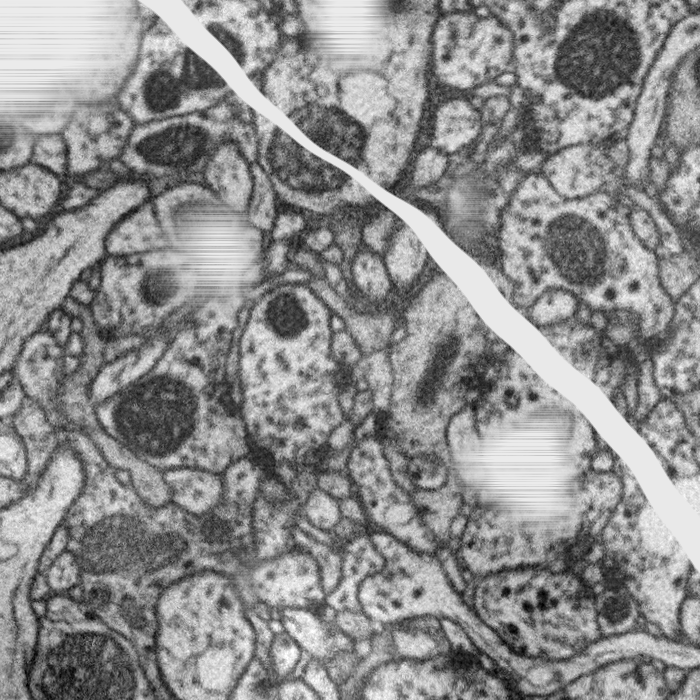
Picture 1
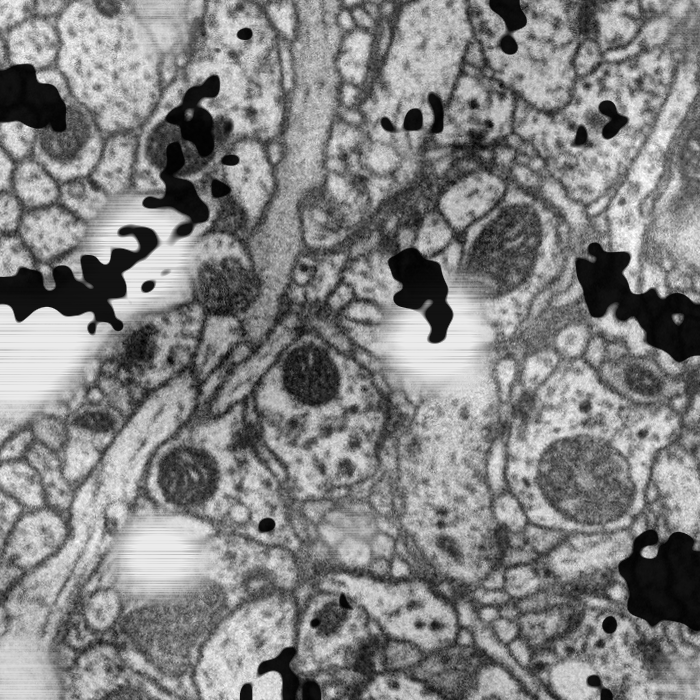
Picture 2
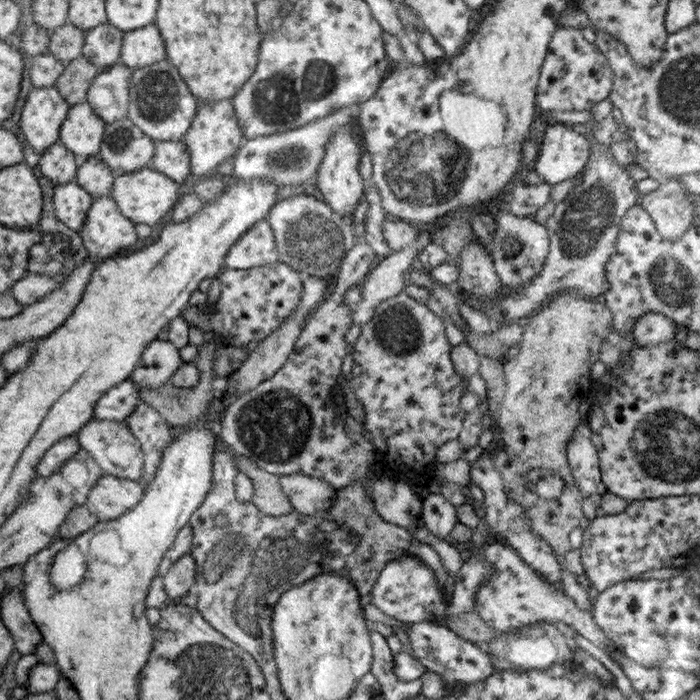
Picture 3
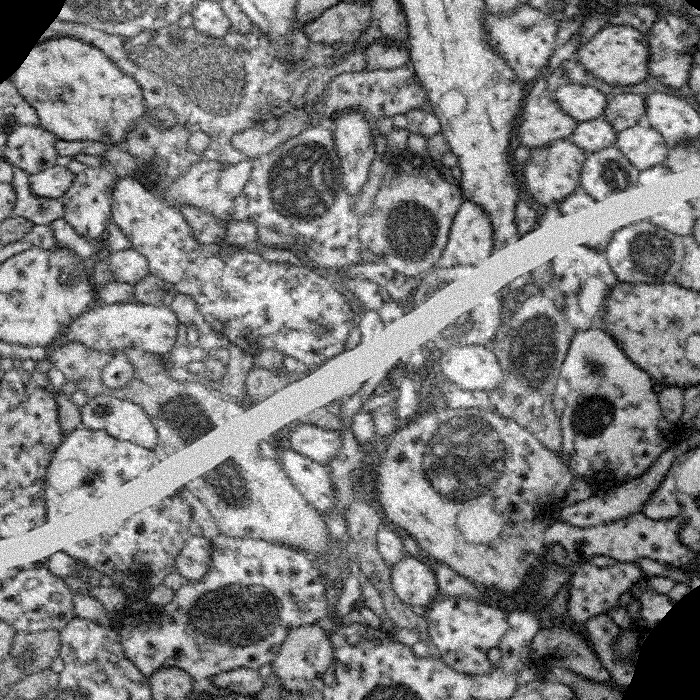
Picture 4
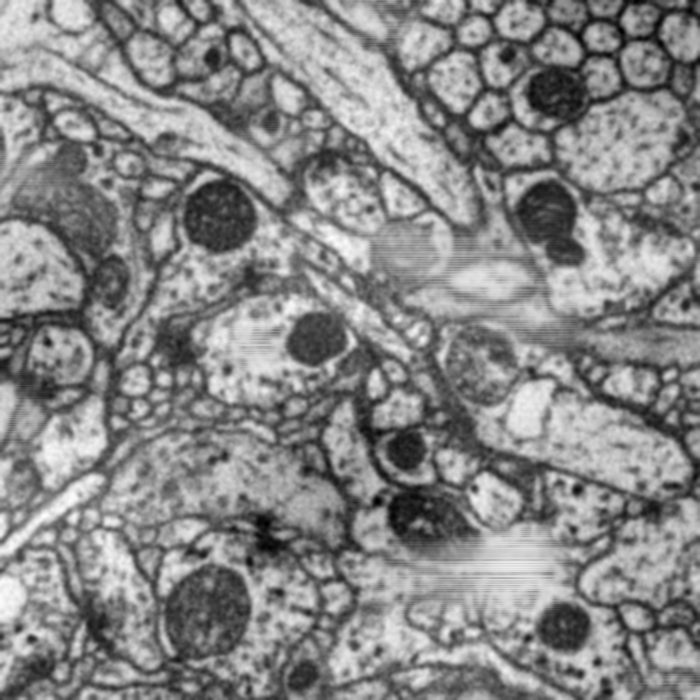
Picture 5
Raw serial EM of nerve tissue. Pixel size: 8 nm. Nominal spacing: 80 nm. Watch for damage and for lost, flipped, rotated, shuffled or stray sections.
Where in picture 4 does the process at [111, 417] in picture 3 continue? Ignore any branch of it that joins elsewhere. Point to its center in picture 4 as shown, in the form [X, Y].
[378, 55]

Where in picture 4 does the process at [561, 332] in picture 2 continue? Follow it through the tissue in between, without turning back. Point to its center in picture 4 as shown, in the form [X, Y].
[193, 562]

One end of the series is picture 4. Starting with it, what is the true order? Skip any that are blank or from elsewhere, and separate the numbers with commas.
4, 1, 3, 5, 2

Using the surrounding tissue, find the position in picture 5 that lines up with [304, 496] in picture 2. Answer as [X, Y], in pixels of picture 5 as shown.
[193, 330]

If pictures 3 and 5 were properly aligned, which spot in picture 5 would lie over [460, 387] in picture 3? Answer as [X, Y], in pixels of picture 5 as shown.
[263, 402]

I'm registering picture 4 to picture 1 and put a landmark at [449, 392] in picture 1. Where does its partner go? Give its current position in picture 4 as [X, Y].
[175, 434]

